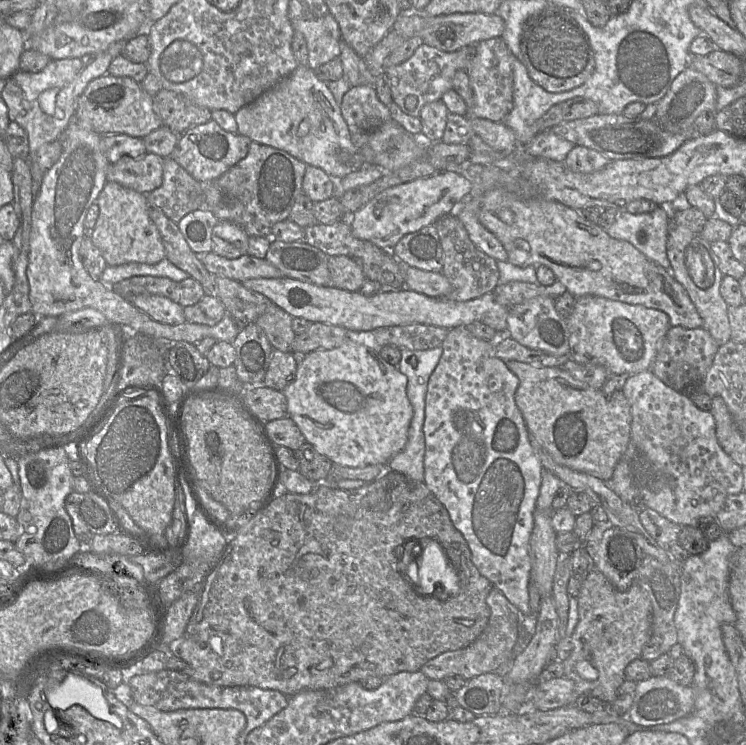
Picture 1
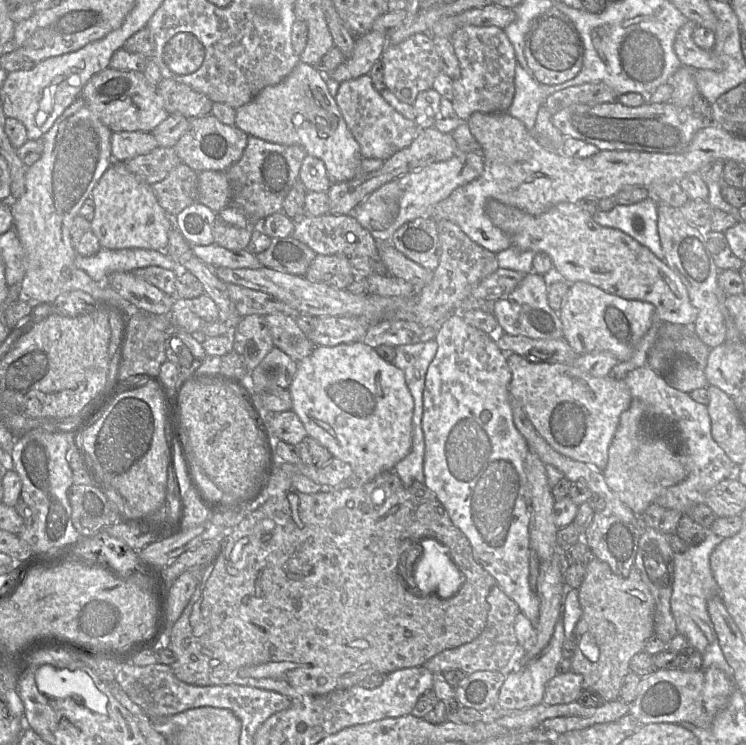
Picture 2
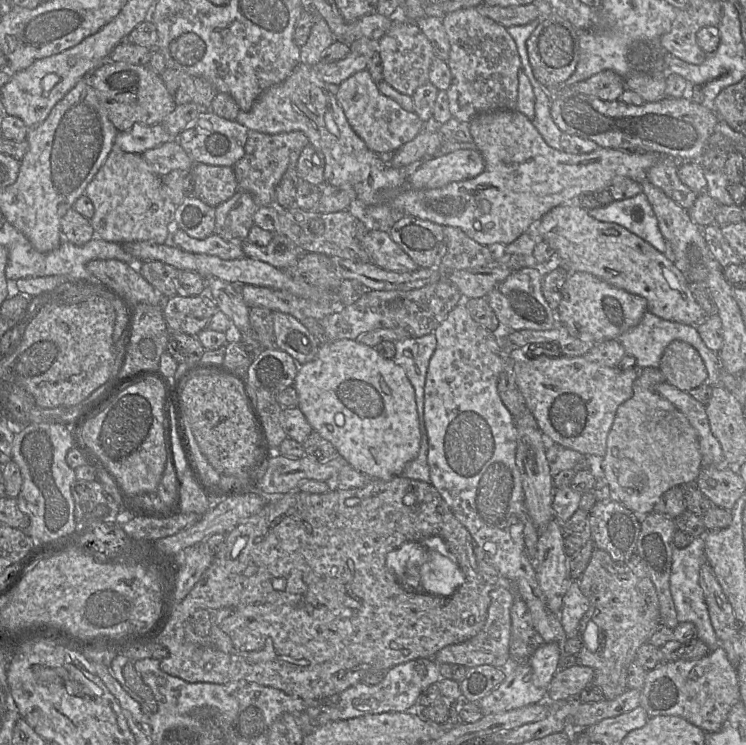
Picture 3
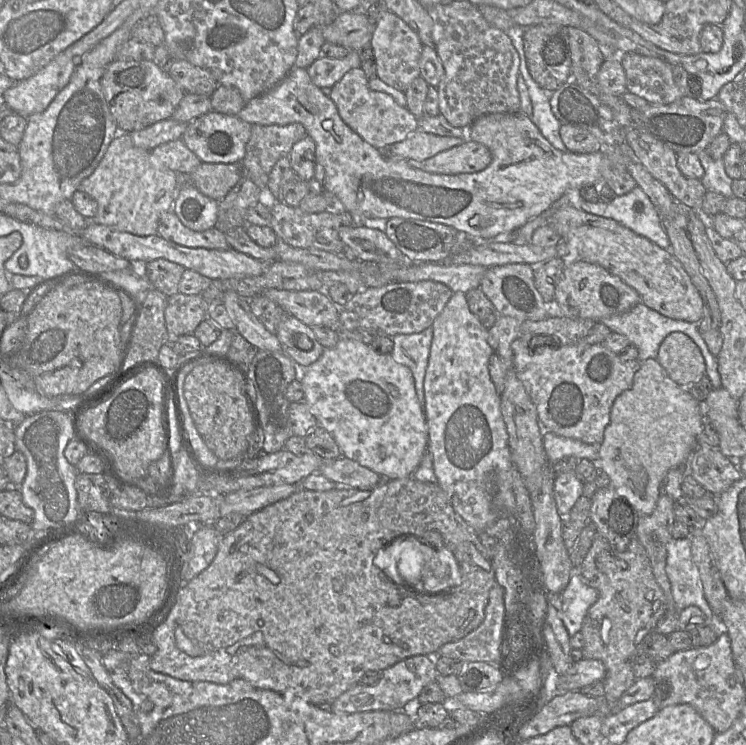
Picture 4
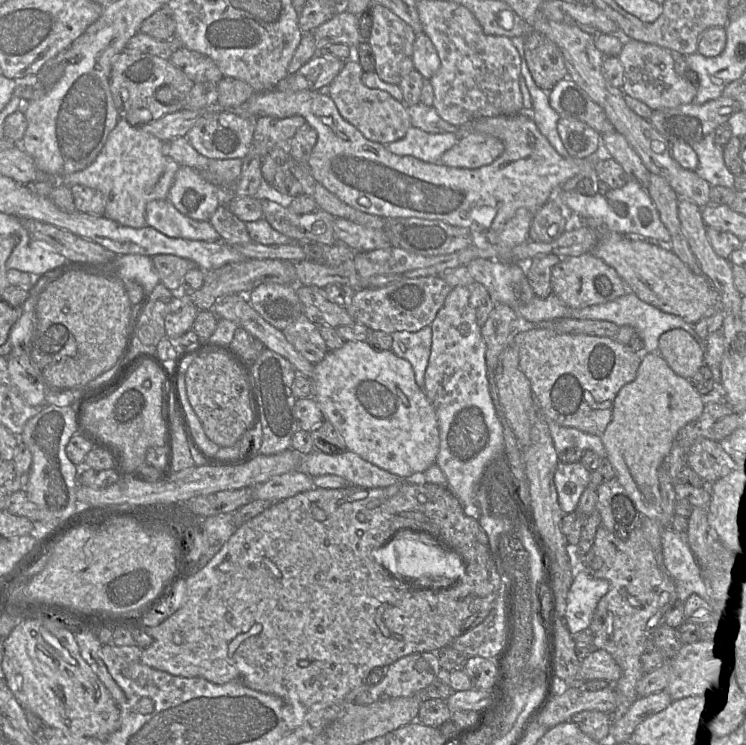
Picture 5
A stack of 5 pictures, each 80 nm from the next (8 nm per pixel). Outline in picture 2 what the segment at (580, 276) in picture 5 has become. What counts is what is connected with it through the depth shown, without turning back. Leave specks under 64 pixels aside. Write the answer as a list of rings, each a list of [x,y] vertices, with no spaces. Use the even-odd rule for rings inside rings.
[[[581,281],[570,284],[558,315],[563,327],[563,337],[578,355],[608,351],[615,355],[619,362],[630,359],[640,339],[656,320],[655,307],[652,304],[627,300]]]

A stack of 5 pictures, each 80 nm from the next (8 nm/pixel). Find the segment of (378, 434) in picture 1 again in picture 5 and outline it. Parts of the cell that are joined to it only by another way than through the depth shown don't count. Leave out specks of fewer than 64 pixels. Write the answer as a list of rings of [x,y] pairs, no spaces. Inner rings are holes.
[[[345,341],[342,347],[335,350],[329,350],[322,361],[314,364],[312,383],[312,397],[318,403],[323,413],[324,420],[329,421],[344,440],[346,450],[358,454],[364,460],[393,473],[402,479],[419,479],[425,470],[431,465],[436,464],[440,445],[440,435],[435,410],[424,390],[417,385],[414,370],[410,362],[397,356],[391,349],[375,350],[366,341]]]

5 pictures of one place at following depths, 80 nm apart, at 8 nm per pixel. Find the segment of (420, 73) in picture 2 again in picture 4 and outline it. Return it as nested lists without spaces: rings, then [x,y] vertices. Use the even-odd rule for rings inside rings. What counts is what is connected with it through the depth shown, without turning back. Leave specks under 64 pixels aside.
[[[386,10],[376,22],[370,42],[376,60],[376,75],[384,83],[404,92],[420,76],[423,44],[415,31],[400,17]]]

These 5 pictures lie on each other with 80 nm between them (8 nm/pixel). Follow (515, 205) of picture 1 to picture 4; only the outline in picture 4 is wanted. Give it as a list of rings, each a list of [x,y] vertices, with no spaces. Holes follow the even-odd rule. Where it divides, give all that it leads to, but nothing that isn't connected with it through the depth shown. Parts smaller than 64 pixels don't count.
[[[572,205],[556,210],[547,220],[546,224],[551,225],[561,236],[562,241],[566,243],[568,247],[568,262],[582,260],[603,267],[636,290],[641,297],[642,303],[663,316],[694,324],[697,324],[702,319],[702,298],[683,265],[672,254],[670,249],[661,248],[649,239],[634,233],[613,219],[590,214]]]

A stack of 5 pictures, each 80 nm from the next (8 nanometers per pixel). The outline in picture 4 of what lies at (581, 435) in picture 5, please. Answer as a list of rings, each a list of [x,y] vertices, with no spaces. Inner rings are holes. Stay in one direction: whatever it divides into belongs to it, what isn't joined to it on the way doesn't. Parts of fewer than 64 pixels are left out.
[[[544,431],[543,443],[547,460],[551,464],[566,456],[574,456],[578,459],[585,458],[594,462],[598,457],[599,446],[559,436],[549,431]]]

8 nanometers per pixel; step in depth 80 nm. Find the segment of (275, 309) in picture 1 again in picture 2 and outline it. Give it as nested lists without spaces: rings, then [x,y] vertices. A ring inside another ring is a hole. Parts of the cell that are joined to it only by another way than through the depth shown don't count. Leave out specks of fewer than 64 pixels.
[[[281,312],[264,316],[275,347],[299,363],[311,354],[314,344],[298,327],[296,318]]]

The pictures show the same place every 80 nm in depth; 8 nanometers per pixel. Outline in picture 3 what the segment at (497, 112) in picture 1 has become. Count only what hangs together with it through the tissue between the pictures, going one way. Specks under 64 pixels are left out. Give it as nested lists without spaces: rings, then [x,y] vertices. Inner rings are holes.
[[[476,7],[461,8],[442,19],[450,44],[447,65],[451,84],[447,89],[452,117],[469,123],[479,113],[493,110],[516,110],[520,56],[507,29],[481,15]]]

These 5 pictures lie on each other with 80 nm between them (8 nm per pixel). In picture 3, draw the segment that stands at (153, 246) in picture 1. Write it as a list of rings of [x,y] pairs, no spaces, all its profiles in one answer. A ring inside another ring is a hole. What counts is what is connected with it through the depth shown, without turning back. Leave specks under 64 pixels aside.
[[[114,145],[84,193],[94,205],[90,222],[98,238],[119,244],[136,241],[172,244],[169,236],[172,204],[163,189],[162,177],[150,169],[141,154],[128,153]]]

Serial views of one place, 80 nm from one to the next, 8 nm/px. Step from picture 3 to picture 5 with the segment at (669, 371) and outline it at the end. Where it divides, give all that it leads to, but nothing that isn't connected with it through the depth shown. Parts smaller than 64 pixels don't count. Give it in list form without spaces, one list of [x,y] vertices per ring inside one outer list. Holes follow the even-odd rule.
[[[672,329],[659,338],[658,354],[679,376],[690,380],[705,365],[704,348],[683,329]]]

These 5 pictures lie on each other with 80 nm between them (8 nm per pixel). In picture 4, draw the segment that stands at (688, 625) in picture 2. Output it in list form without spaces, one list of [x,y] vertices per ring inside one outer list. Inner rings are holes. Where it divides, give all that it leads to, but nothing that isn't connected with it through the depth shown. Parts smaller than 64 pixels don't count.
[[[689,537],[672,538],[668,542],[666,573],[671,585],[673,602],[678,611],[688,606],[697,606],[704,613],[706,624],[720,625],[704,596],[699,570],[692,559]]]

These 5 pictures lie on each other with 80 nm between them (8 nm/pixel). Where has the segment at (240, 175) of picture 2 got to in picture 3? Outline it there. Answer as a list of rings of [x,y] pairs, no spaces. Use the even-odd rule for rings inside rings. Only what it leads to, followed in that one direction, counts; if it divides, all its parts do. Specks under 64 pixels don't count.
[[[248,130],[243,157],[233,166],[237,189],[248,192],[256,205],[275,206],[275,188],[288,168],[295,168],[302,149],[309,144],[300,131],[266,134]]]

